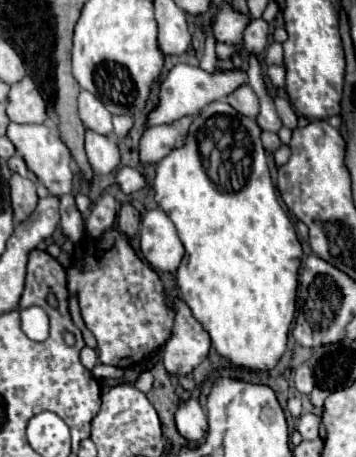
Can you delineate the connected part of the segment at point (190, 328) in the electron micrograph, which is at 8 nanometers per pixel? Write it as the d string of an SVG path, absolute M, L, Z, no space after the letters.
M180 297L174 299L174 311L176 319L172 335L162 347L162 357L168 373L174 379L180 379L192 373L192 369L206 359L210 351L210 337L202 325L198 325L188 305Z

